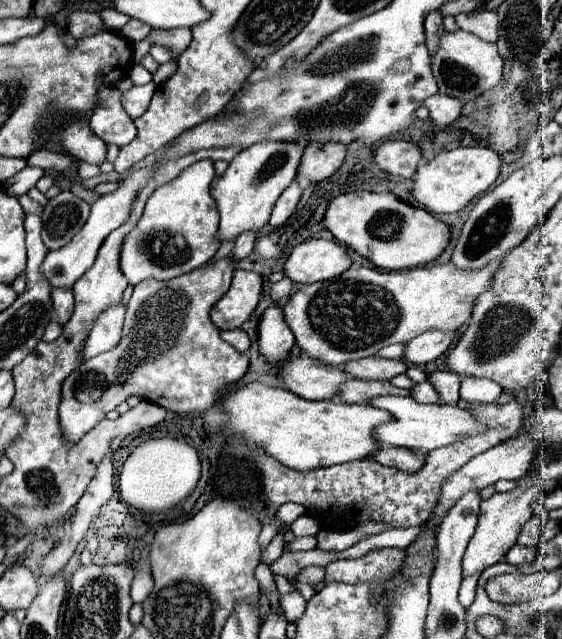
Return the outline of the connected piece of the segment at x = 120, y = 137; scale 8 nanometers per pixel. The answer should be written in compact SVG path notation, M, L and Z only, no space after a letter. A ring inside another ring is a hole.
M116 86L100 88L96 108L90 116L90 126L94 134L104 142L112 142L118 146L124 146L132 138L136 138L136 126L122 108L120 90Z

